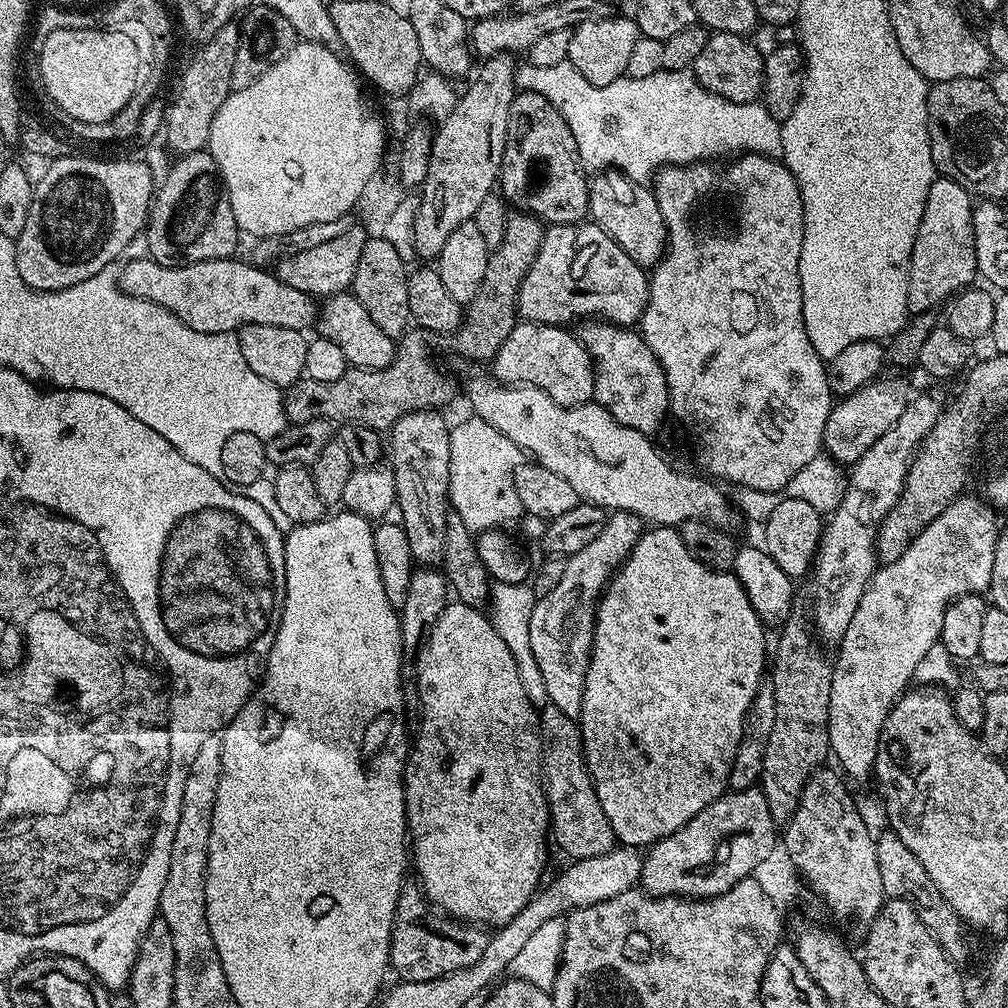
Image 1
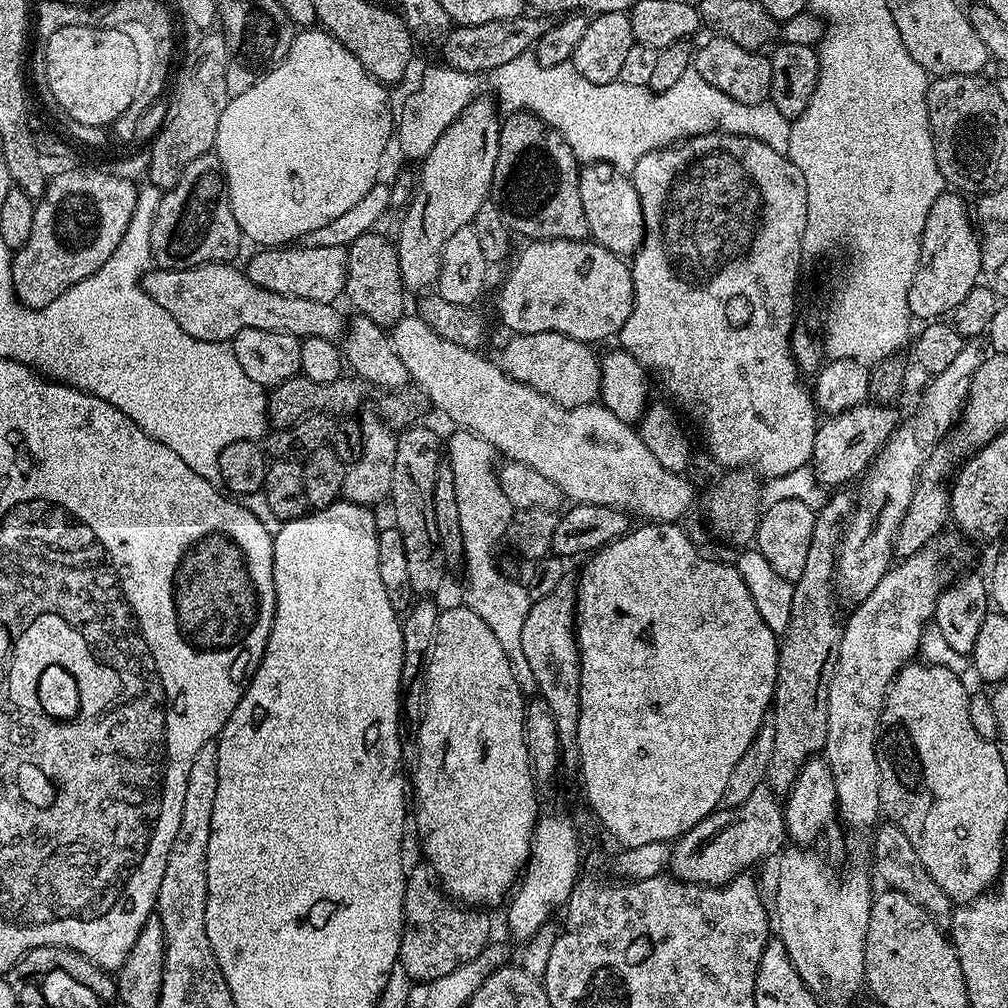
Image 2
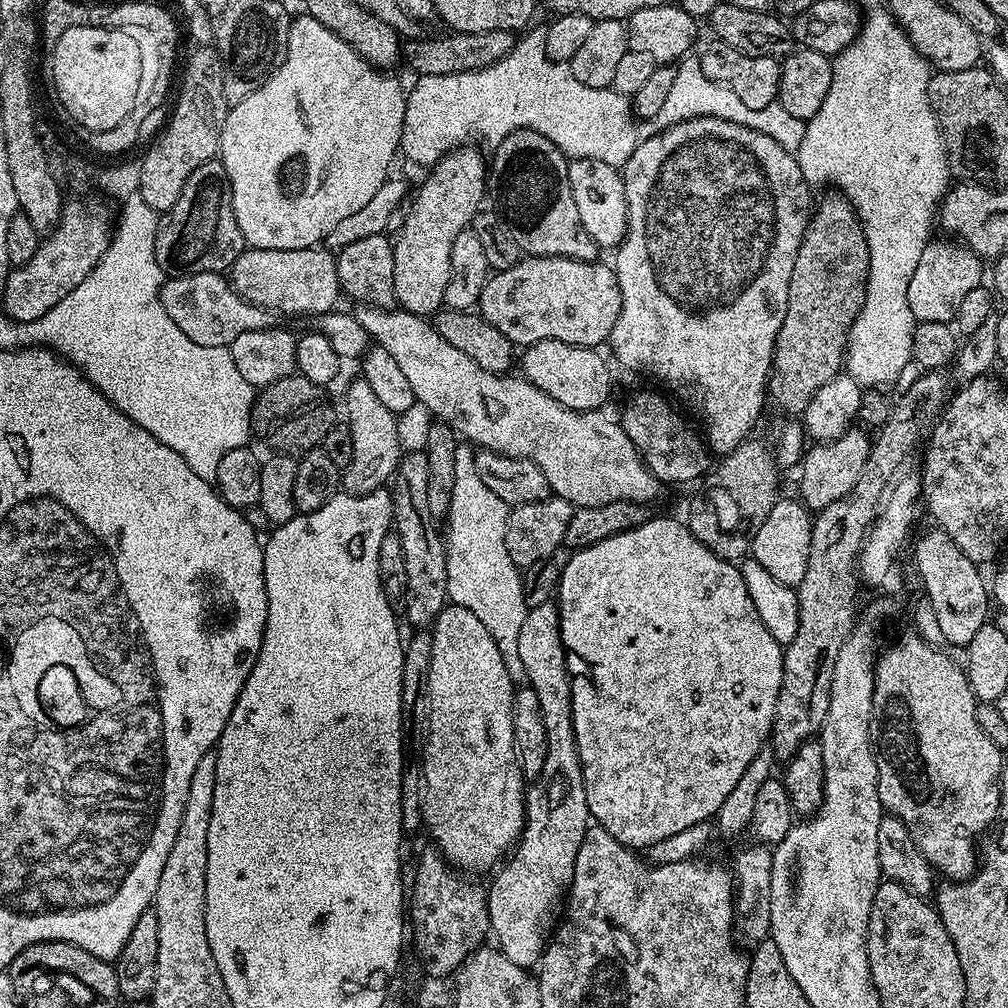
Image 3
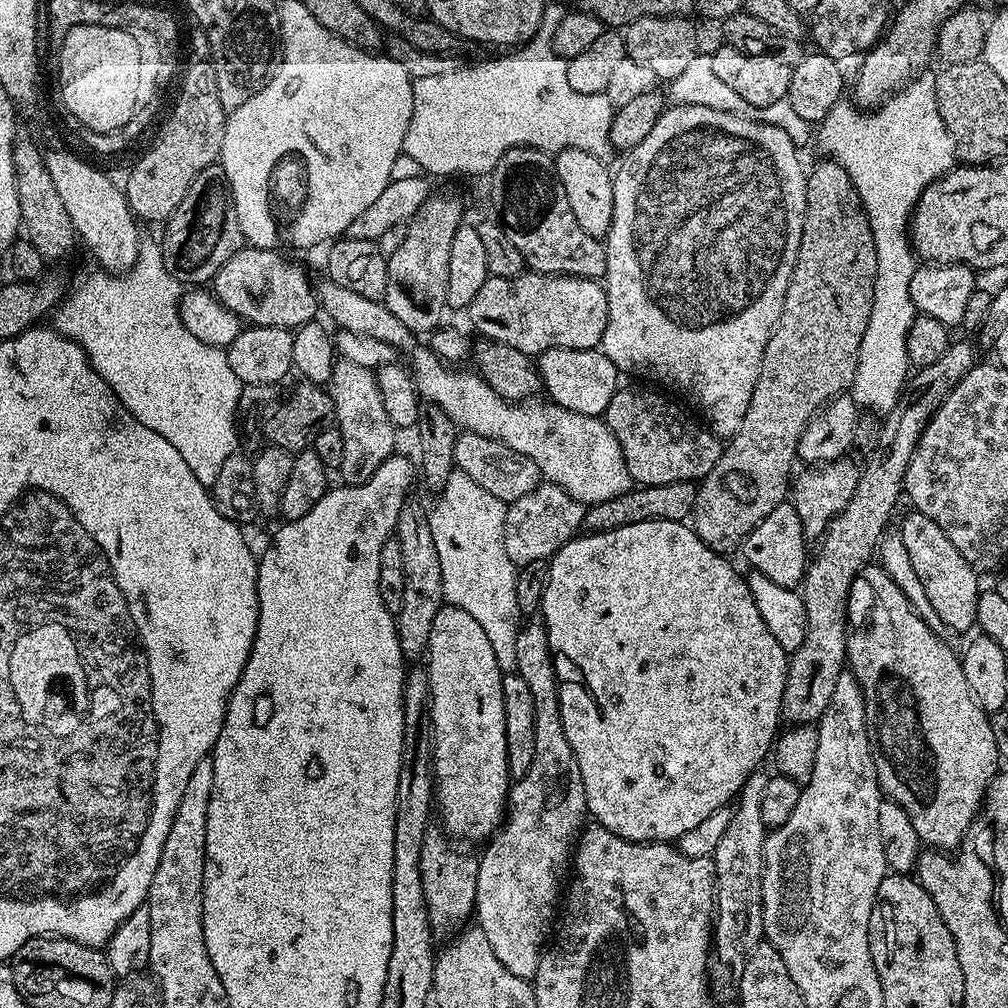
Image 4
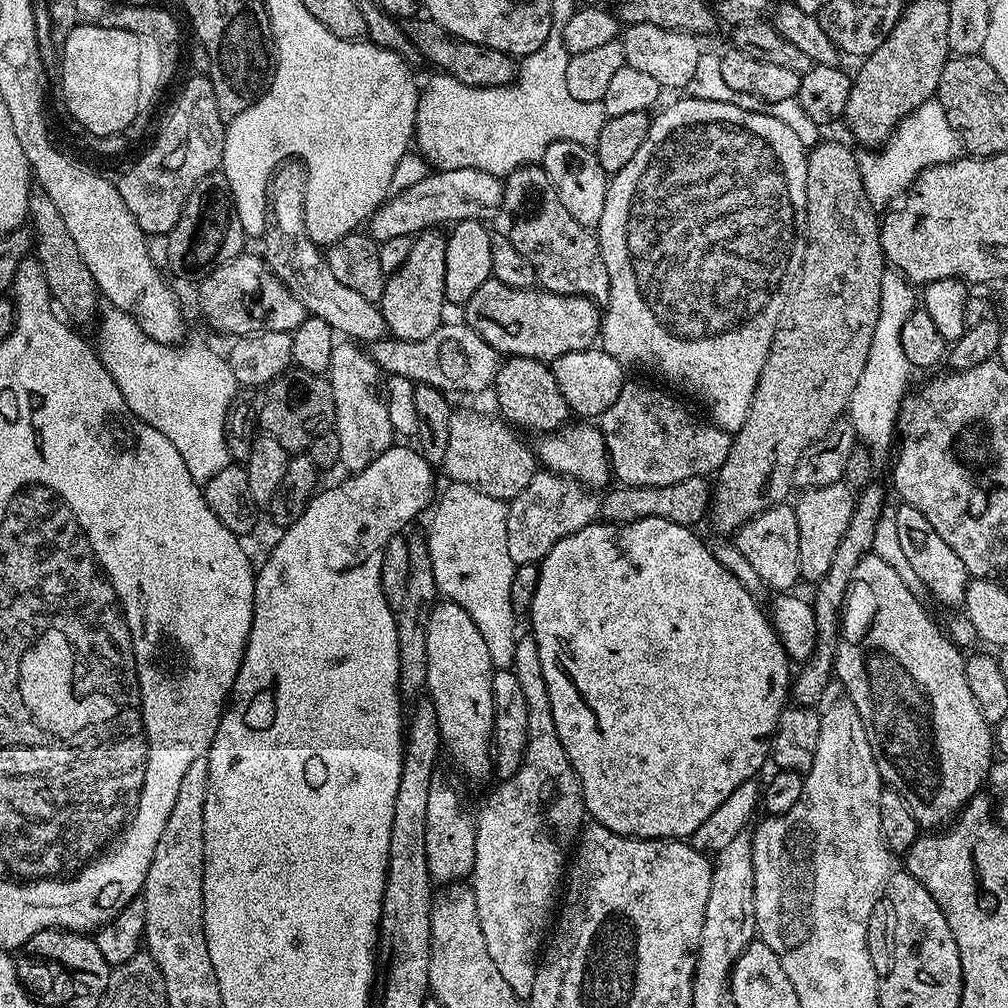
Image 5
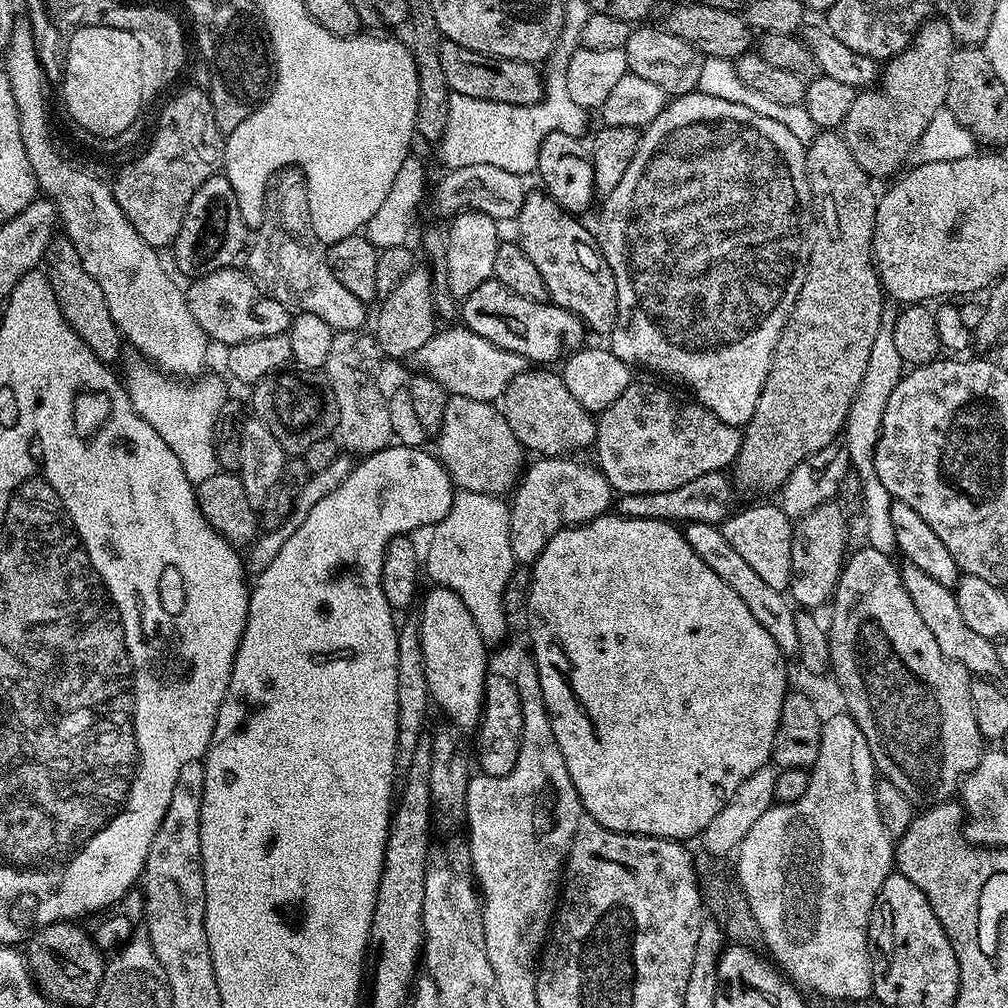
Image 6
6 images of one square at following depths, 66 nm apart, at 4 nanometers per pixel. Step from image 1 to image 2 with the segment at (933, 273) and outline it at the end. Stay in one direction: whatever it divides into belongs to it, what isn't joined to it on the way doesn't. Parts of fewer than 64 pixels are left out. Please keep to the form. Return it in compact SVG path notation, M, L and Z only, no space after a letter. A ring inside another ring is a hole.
M946 190L930 206L926 230L922 234L922 250L918 270L910 282L910 310L920 322L936 322L956 309L958 302L970 294L982 280L982 240L976 237L976 228L968 217L965 197L956 190Z

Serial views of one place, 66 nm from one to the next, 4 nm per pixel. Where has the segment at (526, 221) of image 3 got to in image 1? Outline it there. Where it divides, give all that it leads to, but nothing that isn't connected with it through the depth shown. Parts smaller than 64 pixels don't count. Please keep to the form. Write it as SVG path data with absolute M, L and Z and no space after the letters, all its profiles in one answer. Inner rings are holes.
M520 90L512 100L498 192L513 209L535 216L537 220L548 226L579 224L588 216L588 180L584 163L578 154L578 142L574 142L574 134L570 134L570 126L566 126L566 118L562 118L556 107L542 94Z

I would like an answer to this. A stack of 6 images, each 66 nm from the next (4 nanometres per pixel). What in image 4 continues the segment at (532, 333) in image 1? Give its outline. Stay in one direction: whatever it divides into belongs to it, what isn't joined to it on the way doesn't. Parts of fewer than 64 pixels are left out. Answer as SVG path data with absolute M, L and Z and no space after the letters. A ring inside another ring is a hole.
M551 348L540 353L538 367L543 391L552 395L549 396L551 403L566 410L574 410L578 414L603 417L618 387L618 373L614 362L610 362L610 358L606 358L603 351L595 348Z

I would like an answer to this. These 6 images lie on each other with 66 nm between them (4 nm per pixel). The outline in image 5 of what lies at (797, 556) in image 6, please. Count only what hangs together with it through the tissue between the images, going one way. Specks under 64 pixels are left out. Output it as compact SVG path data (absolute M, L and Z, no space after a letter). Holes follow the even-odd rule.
M844 482L809 488L801 491L799 495L795 497L794 507L798 518L800 578L804 582L819 582L826 570L830 570L830 562L834 562L834 553L838 551L838 542L842 542L842 534L846 534L846 526L850 526L850 518L856 509L858 496Z

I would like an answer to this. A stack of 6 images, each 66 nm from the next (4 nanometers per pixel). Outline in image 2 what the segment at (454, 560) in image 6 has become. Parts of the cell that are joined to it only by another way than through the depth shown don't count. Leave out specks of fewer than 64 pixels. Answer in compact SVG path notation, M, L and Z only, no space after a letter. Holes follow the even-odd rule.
M463 430L453 431L453 436L446 440L446 463L450 470L454 470L454 491L458 493L458 526L462 526L462 542L464 543L464 558L462 569L464 568L464 600L463 607L474 610L486 626L498 638L498 643L502 645L502 650L506 650L506 658L510 658L510 670L514 670L514 682L518 682L521 692L525 697L532 698L537 695L534 673L530 671L530 665L526 654L522 654L522 626L526 623L526 614L531 610L534 601L528 597L528 589L523 583L511 580L508 576L500 573L500 568L496 565L496 547L502 544L505 539L508 523L512 521L514 511L510 498L502 494L500 477L498 475L498 452L492 444L483 440L480 436L475 436L472 432Z

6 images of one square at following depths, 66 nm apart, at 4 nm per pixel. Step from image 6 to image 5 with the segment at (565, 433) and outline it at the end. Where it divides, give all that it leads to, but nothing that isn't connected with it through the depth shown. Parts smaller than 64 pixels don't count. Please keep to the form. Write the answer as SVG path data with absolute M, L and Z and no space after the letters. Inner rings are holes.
M525 356L507 357L496 372L495 392L499 415L517 429L541 428L539 431L547 434L569 423L568 403L562 398L562 390L558 390L558 382L545 361Z

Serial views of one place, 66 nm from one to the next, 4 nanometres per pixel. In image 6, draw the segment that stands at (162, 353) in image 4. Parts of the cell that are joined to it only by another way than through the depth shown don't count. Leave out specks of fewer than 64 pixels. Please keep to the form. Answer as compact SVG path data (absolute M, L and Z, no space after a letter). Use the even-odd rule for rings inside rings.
M143 358L135 359L122 372L122 383L128 390L134 410L146 418L146 422L158 430L162 442L166 442L166 446L178 454L178 462L182 462L182 470L186 470L186 478L190 478L192 485L206 482L206 478L222 468L216 457L216 440L218 444L220 414L226 403L223 382L209 374L185 382L161 372L155 364Z

